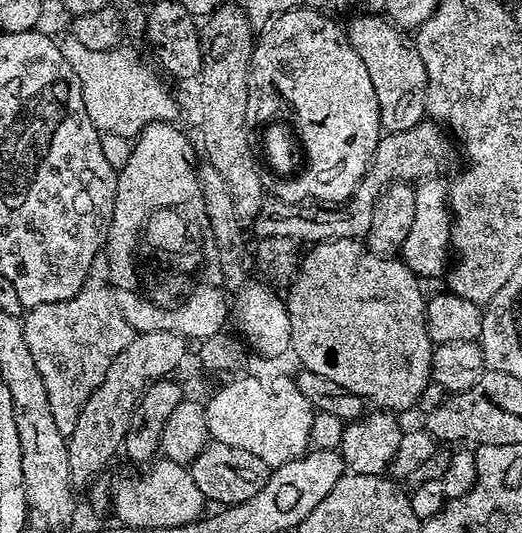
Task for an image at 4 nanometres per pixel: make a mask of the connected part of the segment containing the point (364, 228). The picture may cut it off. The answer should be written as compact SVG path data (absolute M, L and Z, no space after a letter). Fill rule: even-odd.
M435 121L419 122L414 128L397 134L385 133L374 152L358 188L348 197L347 202L335 208L317 208L312 204L283 202L280 198L269 197L262 204L254 220L257 239L286 236L301 244L331 242L334 238L367 239L370 232L370 220L374 216L374 204L380 191L389 182L415 183L435 175L440 166L440 130Z

